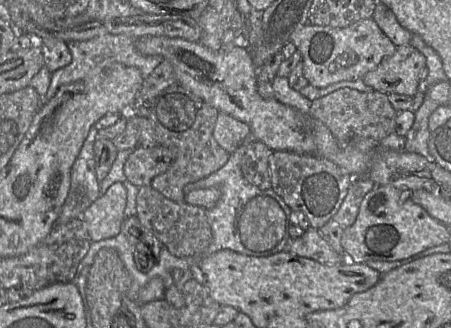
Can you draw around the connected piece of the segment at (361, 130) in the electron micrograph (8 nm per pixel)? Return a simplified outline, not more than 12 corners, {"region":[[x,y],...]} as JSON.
{"region":[[341,88],[308,114],[341,147],[380,143],[398,112],[385,93]]}

